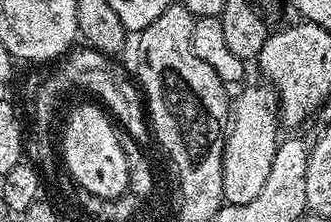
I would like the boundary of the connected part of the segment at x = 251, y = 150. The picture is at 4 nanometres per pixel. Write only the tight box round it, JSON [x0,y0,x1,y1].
[223,83,281,205]

